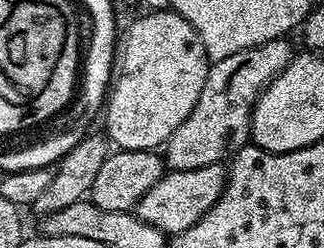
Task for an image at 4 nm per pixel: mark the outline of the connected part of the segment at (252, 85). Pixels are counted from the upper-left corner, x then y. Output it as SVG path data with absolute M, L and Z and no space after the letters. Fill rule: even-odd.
M288 37L276 38L262 46L243 48L243 52L235 52L235 56L227 56L210 65L203 92L191 116L187 116L187 120L183 120L183 124L179 124L179 128L175 128L175 132L171 132L171 136L165 141L163 161L169 170L194 170L216 166L222 161L225 150L236 152L250 141L249 125L253 119L253 105L257 103L258 96L269 85L269 81L281 74L286 64L293 59L295 50L294 47L289 47L289 41Z

